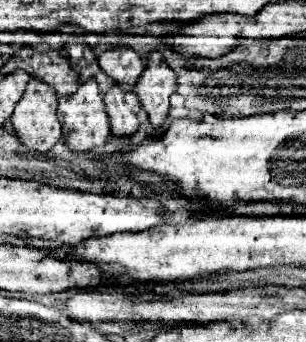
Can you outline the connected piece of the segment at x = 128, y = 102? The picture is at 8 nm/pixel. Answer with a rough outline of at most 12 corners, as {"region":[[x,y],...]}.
{"region":[[113,86],[103,102],[113,136],[139,130],[141,104]]}

